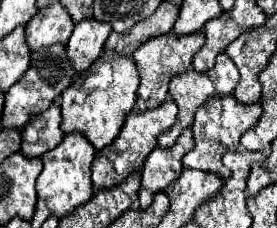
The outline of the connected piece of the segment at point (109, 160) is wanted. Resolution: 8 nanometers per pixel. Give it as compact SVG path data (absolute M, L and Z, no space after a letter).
M166 101L160 107L156 107L152 111L146 111L146 113L130 113L124 121L124 127L122 127L120 135L114 139L114 143L96 151L96 159L92 163L92 183L94 183L94 187L96 189L116 187L128 175L140 171L144 167L146 157L156 147L158 135L162 135L164 131L168 131L174 125L176 113L178 113L178 107L176 107L174 101Z

